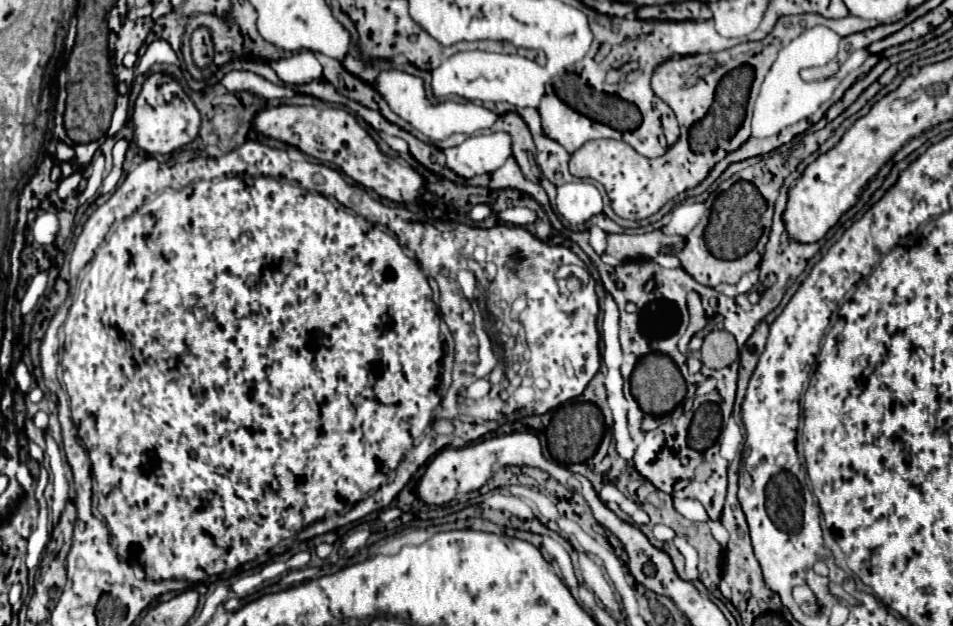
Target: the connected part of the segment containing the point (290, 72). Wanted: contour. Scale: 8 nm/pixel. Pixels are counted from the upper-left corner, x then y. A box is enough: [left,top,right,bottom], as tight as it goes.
[270,51,322,85]

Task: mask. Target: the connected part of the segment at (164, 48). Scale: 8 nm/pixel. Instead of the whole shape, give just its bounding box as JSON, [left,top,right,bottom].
[136,39,181,73]

